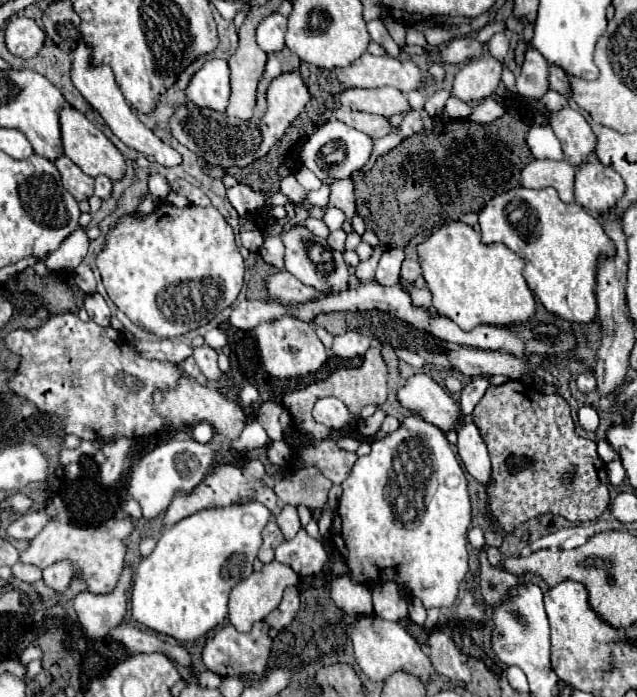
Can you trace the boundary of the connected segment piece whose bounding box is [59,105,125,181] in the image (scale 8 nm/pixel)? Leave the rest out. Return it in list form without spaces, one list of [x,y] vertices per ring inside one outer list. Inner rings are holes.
[[[65,105],[59,111],[59,123],[61,123],[61,141],[63,141],[63,155],[67,155],[83,173],[95,177],[99,173],[107,175],[109,179],[121,179],[125,173],[125,161],[121,151],[75,107]]]

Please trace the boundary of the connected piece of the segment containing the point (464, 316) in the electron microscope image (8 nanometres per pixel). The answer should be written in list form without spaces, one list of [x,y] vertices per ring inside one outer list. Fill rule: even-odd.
[[[445,221],[431,227],[429,235],[417,245],[417,257],[433,295],[433,307],[463,331],[481,323],[513,325],[529,321],[535,313],[535,297],[523,277],[521,257],[505,245],[483,245],[479,233],[463,221]]]

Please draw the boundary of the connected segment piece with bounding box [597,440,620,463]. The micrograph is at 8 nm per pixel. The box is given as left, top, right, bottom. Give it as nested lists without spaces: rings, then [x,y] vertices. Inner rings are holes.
[[[601,440],[597,443],[597,452],[604,463],[608,463],[615,459],[620,460],[619,455],[611,449],[610,445],[605,440]]]

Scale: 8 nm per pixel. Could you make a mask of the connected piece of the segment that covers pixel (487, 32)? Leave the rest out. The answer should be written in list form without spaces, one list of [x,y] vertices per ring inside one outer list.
[[[491,23],[491,25],[487,25],[485,29],[481,29],[481,31],[477,31],[473,37],[477,39],[477,41],[481,41],[481,43],[485,43],[485,41],[489,41],[491,39],[491,35],[493,33],[497,33],[497,31],[503,31],[505,29],[505,23]]]

